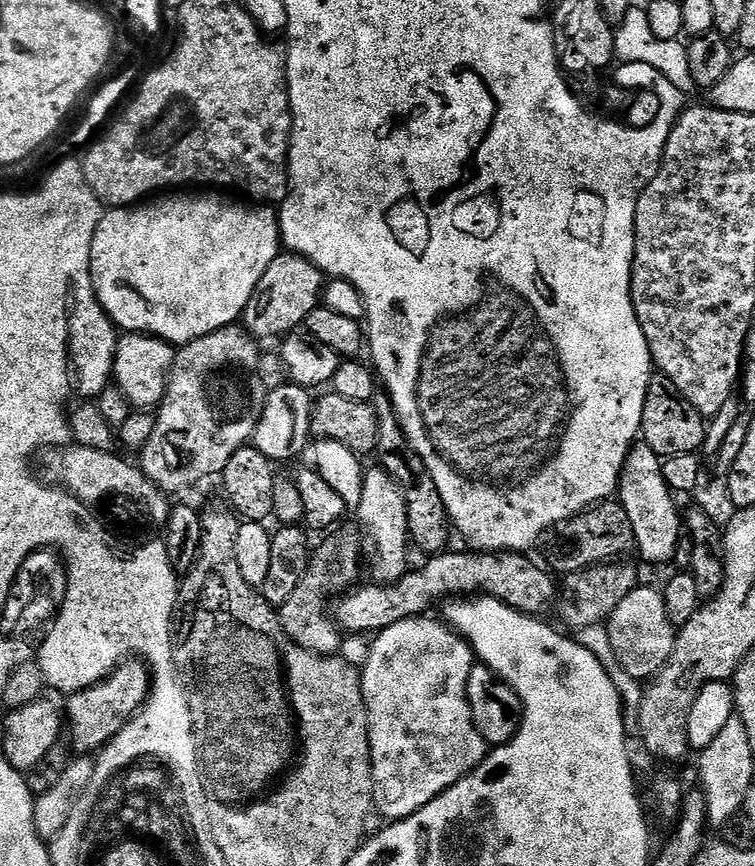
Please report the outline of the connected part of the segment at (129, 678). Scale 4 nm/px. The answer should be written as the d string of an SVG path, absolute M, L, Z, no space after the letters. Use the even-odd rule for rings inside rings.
M129 658L116 665L111 674L81 692L67 697L66 736L72 739L71 751L76 756L92 756L99 753L123 729L140 709L147 705L152 690L150 669L143 660Z

